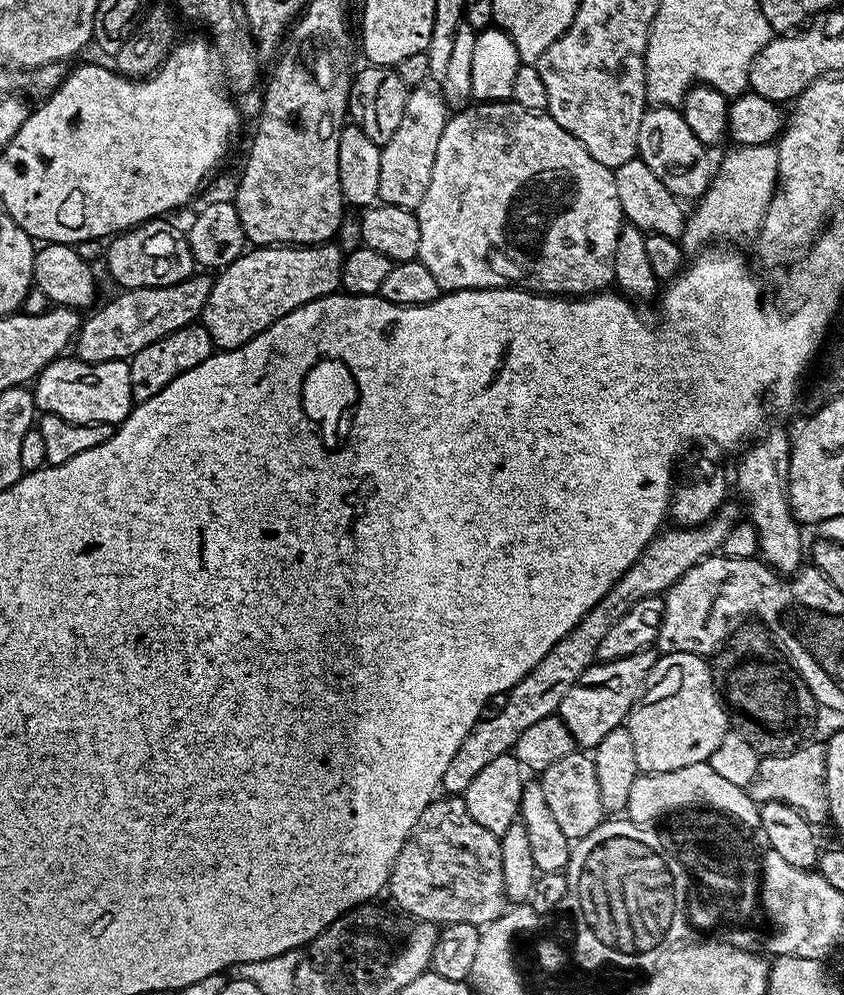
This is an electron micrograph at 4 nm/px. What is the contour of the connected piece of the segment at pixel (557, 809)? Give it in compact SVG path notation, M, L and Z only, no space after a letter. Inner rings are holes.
M577 750L566 754L566 758L561 758L559 762L554 762L554 766L546 769L538 781L546 794L547 805L568 841L586 838L586 834L604 823L606 813L602 806L602 790L598 788L598 773L587 751Z

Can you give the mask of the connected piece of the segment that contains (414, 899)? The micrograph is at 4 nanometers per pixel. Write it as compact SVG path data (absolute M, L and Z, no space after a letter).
M448 794L443 798L437 798L426 806L426 810L422 810L422 814L418 818L418 822L414 822L414 830L410 830L410 834L406 838L406 842L402 846L402 850L398 854L398 858L392 867L392 873L388 879L386 889L387 895L392 895L392 900L405 912L411 919L416 922L425 924L435 924L443 926L445 924L457 924L458 922L466 922L467 924L475 924L477 926L485 926L494 923L498 917L503 915L509 907L508 890L504 887L504 879L502 878L502 850L500 849L500 837L495 836L490 830L478 826L478 822L474 822L474 818L470 818L470 810L466 810L466 802L463 795Z

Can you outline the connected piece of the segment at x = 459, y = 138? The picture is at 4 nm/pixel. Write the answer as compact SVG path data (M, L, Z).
M510 100L498 102L473 103L461 112L451 113L448 124L442 130L442 139L438 142L438 154L434 154L434 174L430 174L430 187L426 189L426 198L415 208L418 218L418 259L434 274L438 286L445 293L461 292L471 288L522 288L529 292L538 292L545 296L563 296L565 298L583 298L611 289L614 284L614 250L618 247L620 228L626 223L624 211L618 202L618 186L614 186L616 177L613 169L602 166L590 158L590 150L566 134L558 122L547 111L531 112L526 106L518 106Z

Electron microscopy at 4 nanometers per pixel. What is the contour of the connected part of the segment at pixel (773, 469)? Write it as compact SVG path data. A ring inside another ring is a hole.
M770 428L743 449L744 457L736 468L734 488L748 499L746 516L757 530L757 536L760 538L759 555L764 563L781 574L795 574L806 560L806 540L804 544L803 538L800 537L801 525L788 505L788 471L792 446L790 436L782 429Z

